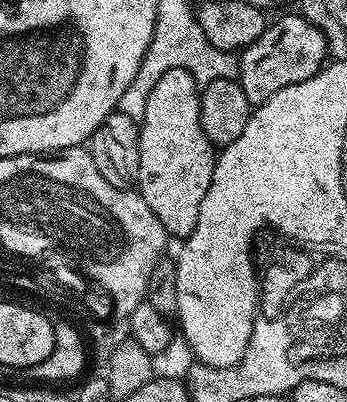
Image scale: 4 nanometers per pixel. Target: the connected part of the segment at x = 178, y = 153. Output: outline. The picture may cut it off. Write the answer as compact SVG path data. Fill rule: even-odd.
M182 68L169 69L147 94L147 106L139 121L139 174L141 197L151 206L155 218L170 236L190 236L199 222L199 206L213 181L215 148L200 126L200 98L197 80Z

